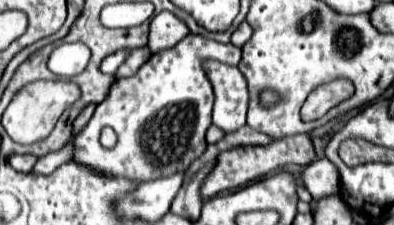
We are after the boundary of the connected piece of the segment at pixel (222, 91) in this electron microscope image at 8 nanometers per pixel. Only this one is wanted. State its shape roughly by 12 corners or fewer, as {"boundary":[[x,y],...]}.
{"boundary":[[208,61],[212,125],[246,125],[248,83],[238,67]]}

